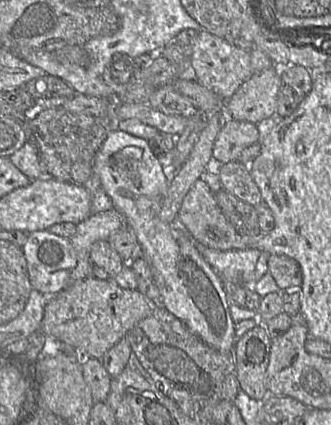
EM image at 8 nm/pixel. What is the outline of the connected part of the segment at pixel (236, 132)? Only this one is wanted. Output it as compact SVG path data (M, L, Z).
M225 114L225 123L220 129L213 147L214 159L222 164L238 161L242 151L252 144L259 143L263 135L263 125L227 118Z

